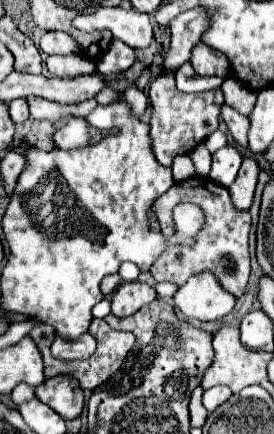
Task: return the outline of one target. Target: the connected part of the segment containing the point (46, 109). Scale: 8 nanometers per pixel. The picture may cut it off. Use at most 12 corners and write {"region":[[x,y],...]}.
{"region":[[28,98],[36,120],[60,124],[72,116],[84,118],[96,108],[96,100],[58,104]]}

